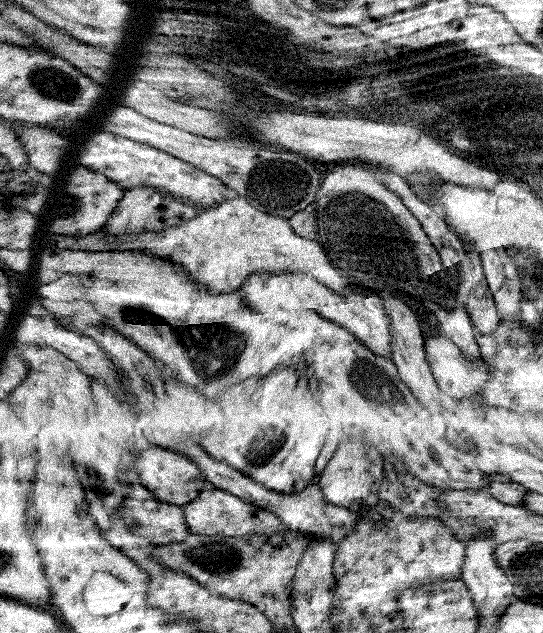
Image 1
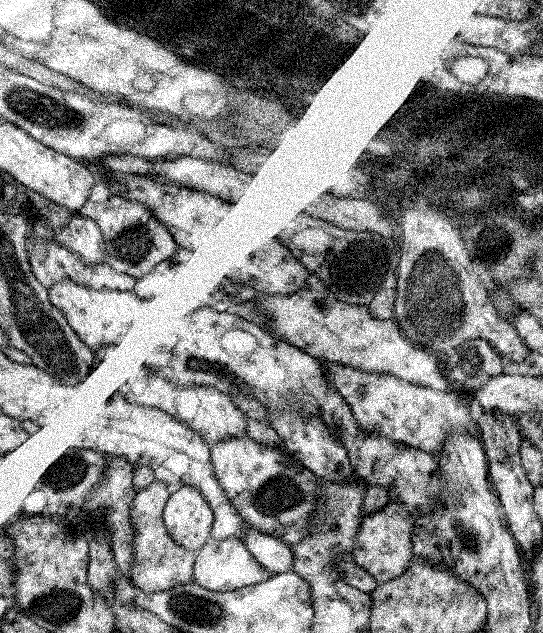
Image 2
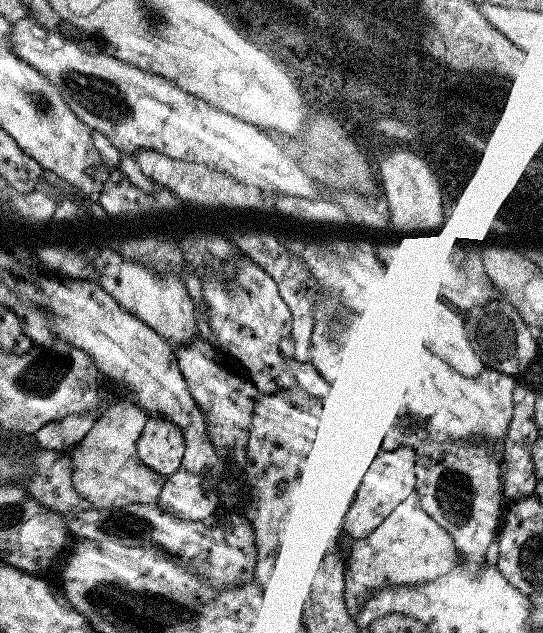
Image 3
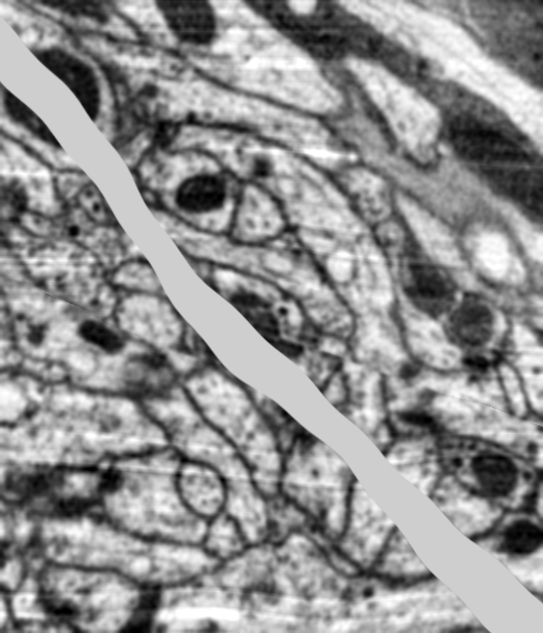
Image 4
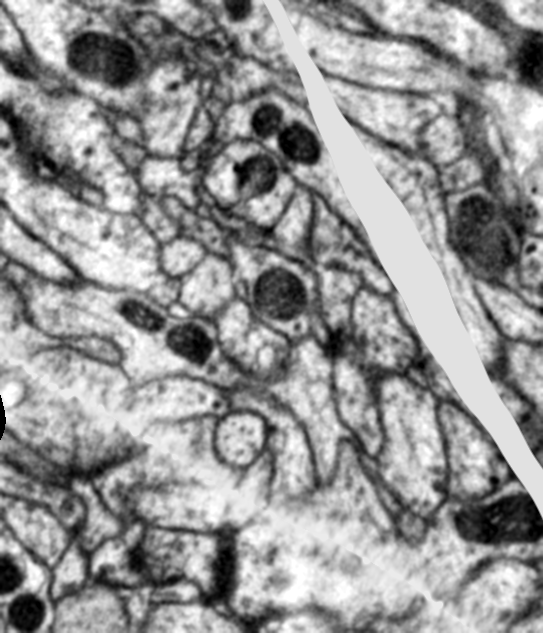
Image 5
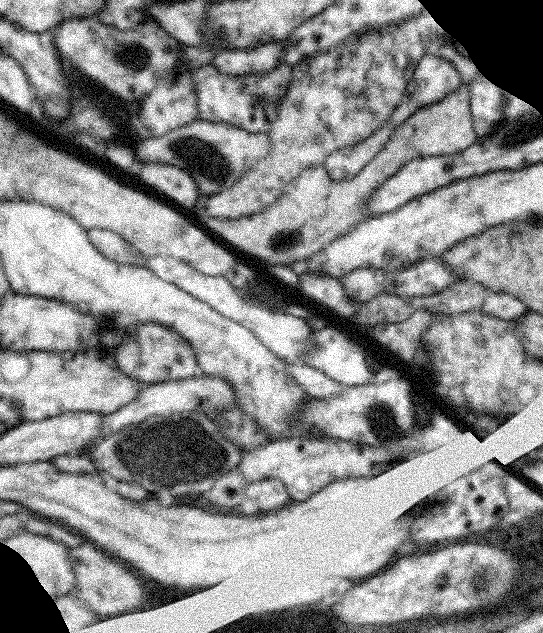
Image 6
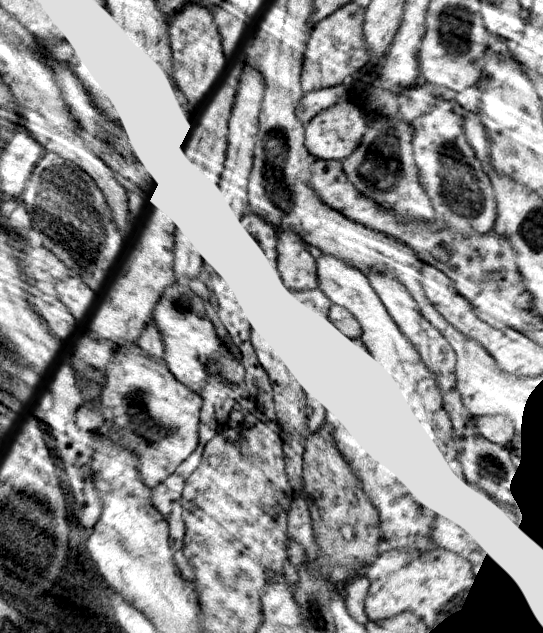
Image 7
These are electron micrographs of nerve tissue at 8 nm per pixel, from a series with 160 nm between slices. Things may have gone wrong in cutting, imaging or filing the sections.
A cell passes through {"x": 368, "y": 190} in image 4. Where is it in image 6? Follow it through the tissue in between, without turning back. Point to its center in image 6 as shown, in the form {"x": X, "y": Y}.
{"x": 270, "y": 492}

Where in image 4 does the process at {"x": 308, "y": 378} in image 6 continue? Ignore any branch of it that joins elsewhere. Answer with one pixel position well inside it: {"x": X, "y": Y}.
{"x": 287, "y": 264}

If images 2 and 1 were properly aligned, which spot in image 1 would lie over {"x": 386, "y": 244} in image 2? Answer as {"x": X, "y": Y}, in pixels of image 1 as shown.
{"x": 303, "y": 169}

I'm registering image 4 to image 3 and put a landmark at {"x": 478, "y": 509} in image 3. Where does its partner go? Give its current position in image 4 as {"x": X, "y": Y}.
{"x": 518, "y": 486}

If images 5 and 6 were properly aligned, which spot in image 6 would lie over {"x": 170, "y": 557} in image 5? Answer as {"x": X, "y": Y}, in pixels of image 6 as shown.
{"x": 152, "y": 42}

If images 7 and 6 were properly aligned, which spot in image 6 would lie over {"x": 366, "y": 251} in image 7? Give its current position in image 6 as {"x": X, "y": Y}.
{"x": 301, "y": 215}

